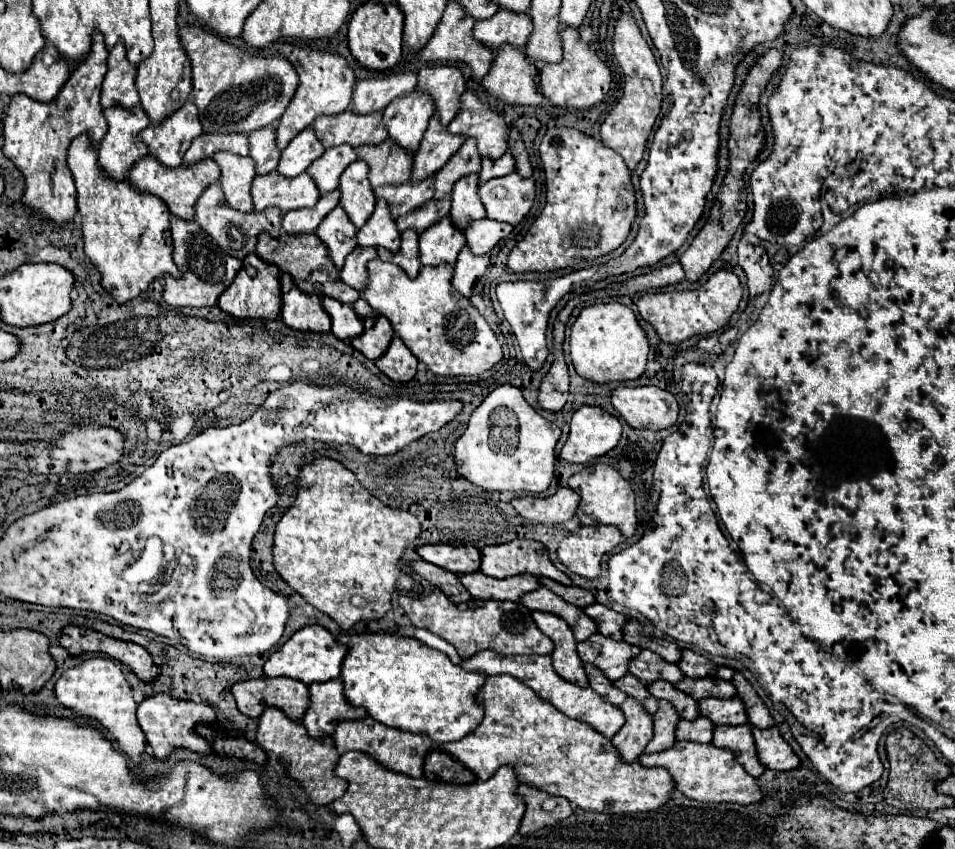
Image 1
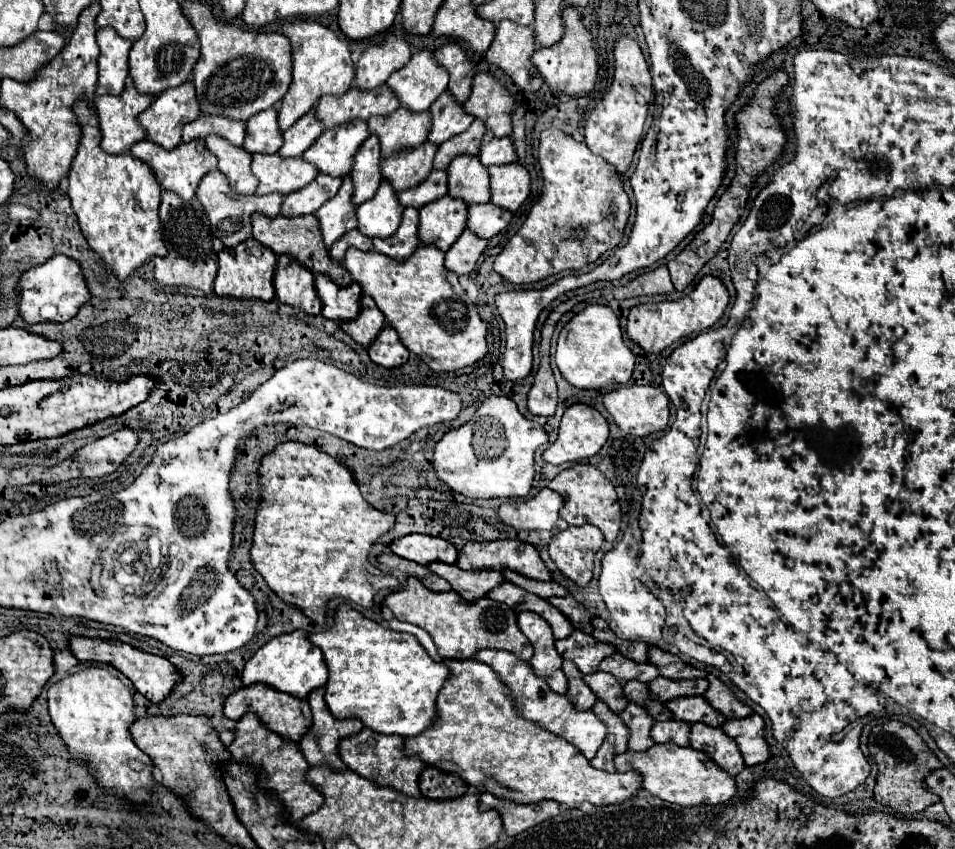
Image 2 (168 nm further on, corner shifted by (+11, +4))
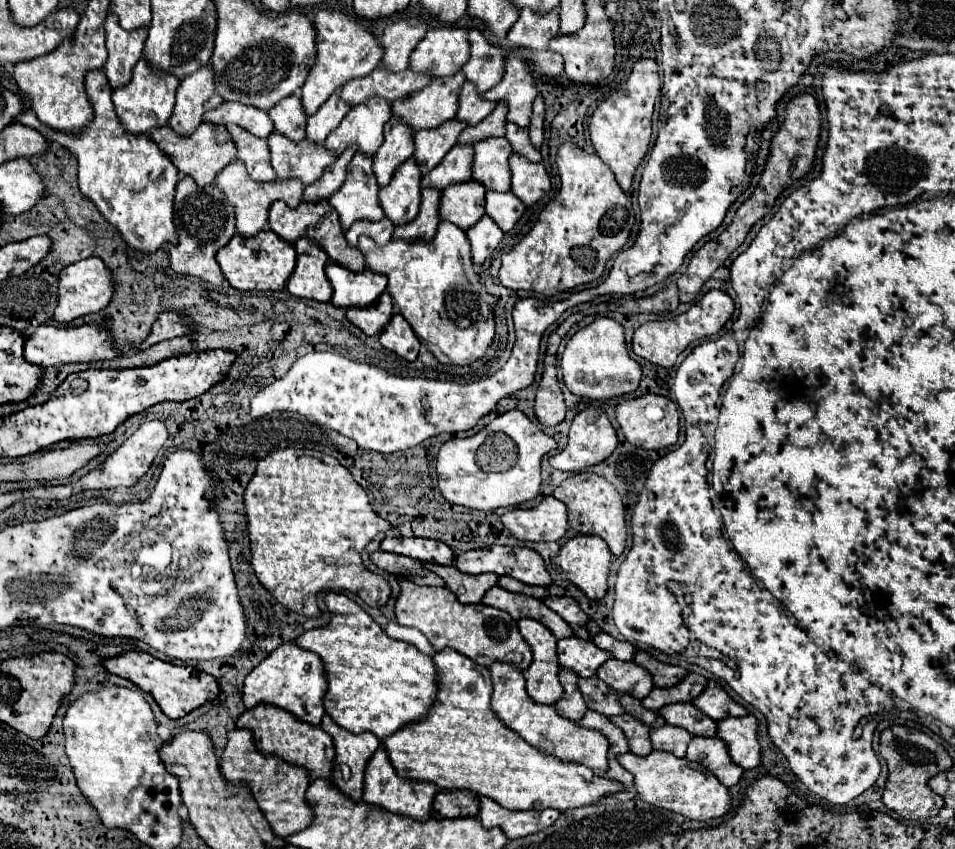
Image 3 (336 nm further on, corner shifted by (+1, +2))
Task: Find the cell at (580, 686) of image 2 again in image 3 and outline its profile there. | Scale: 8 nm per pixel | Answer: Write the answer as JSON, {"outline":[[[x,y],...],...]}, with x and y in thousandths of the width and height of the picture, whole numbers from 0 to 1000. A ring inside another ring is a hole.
{"outline":[[[586,788],[586,804],[591,809],[591,821],[582,828],[584,840],[599,849],[607,849],[616,837],[616,830],[609,816],[605,816],[605,795],[597,793],[597,788]]]}

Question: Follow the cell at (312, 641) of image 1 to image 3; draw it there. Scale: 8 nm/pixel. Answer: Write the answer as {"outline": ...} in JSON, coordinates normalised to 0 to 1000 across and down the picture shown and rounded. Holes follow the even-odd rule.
{"outline":[[[306,755],[287,764],[270,786],[262,790],[262,795],[255,802],[253,823],[258,835],[270,828],[285,828],[289,833],[308,840],[316,849],[335,854],[335,847],[339,842],[341,809],[343,809],[343,800],[341,800],[341,788],[337,783],[337,776],[331,769],[316,764]]]}

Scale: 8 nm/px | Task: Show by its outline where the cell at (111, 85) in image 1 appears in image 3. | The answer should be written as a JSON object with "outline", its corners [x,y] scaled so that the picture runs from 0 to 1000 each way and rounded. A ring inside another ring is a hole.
{"outline":[[[117,15],[109,25],[109,34],[113,55],[113,69],[109,74],[109,84],[115,95],[115,102],[126,105],[128,100],[136,98],[138,81],[149,69],[155,34],[130,37]]]}

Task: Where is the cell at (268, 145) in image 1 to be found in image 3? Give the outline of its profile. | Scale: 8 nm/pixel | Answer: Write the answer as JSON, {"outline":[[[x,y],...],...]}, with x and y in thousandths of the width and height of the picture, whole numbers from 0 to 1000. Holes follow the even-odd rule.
{"outline":[[[306,112],[295,117],[291,124],[287,124],[281,131],[285,145],[287,145],[287,154],[295,157],[297,161],[302,161],[304,166],[312,168],[318,164],[318,152],[320,152],[320,133],[316,128],[314,114]]]}

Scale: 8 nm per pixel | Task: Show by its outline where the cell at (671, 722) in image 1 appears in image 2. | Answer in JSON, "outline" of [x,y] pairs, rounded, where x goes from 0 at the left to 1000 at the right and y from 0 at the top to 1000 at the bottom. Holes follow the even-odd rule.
{"outline":[[[658,828],[653,837],[647,840],[649,847],[653,849],[653,854],[660,861],[660,870],[658,870],[658,882],[662,885],[676,885],[685,878],[683,868],[681,868],[681,856],[685,852],[685,847],[672,837],[672,833],[666,833],[664,828]]]}

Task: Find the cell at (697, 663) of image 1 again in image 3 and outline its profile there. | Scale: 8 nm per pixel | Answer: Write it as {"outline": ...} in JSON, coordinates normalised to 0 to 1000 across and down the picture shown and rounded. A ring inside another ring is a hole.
{"outline":[[[668,767],[664,771],[664,781],[672,783],[674,788],[679,788],[683,793],[687,809],[704,809],[704,807],[710,807],[710,802],[714,802],[720,795],[720,790],[716,786],[693,781],[693,779],[689,779],[687,774],[683,774],[676,767]]]}

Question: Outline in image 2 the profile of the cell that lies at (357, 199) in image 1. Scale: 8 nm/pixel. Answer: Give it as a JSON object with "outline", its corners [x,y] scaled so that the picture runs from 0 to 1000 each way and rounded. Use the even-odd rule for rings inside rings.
{"outline":[[[387,159],[381,171],[377,173],[375,183],[371,185],[371,197],[366,201],[366,208],[371,213],[371,241],[377,241],[392,232],[400,206],[398,206],[398,164],[394,159]]]}

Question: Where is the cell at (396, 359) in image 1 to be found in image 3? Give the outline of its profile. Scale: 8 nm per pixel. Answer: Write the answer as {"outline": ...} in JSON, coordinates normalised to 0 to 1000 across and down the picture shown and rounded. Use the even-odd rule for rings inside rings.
{"outline":[[[421,371],[410,373],[410,378],[398,392],[398,404],[400,404],[400,409],[413,413],[415,418],[419,418],[425,425],[434,425],[438,420],[440,402]]]}

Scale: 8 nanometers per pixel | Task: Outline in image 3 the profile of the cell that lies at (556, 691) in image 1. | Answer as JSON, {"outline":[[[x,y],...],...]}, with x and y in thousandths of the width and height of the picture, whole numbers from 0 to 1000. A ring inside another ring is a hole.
{"outline":[[[517,781],[513,786],[515,804],[517,804],[517,819],[515,819],[515,835],[519,842],[545,868],[549,868],[555,878],[578,887],[586,894],[597,894],[603,899],[609,899],[618,906],[637,906],[637,873],[626,863],[624,859],[607,859],[605,852],[588,845],[582,840],[582,830],[565,830],[555,823],[551,814],[551,800],[547,790],[538,788],[534,781]]]}

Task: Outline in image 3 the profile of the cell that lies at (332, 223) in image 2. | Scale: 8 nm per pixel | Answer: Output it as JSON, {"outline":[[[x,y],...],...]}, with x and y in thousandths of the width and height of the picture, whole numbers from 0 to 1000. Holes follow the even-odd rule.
{"outline":[[[373,180],[371,187],[366,190],[364,194],[364,206],[362,206],[362,213],[358,218],[358,223],[354,223],[354,227],[350,227],[350,232],[346,232],[343,237],[352,251],[356,253],[356,263],[358,263],[358,272],[364,272],[369,263],[373,260],[398,260],[402,256],[402,249],[396,239],[396,216],[394,216],[394,208],[390,204],[390,187],[379,183],[379,180]]]}

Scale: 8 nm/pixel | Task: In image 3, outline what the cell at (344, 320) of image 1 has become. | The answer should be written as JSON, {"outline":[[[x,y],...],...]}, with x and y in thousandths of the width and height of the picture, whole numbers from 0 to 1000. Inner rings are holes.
{"outline":[[[346,307],[341,312],[341,324],[350,340],[346,357],[356,364],[387,362],[404,340],[404,326],[385,317],[381,322],[369,322]]]}

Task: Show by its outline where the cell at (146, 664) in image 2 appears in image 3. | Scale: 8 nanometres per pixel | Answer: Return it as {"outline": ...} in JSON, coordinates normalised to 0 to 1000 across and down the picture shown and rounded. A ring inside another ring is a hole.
{"outline":[[[132,767],[128,771],[121,774],[113,774],[109,776],[109,786],[119,793],[126,795],[130,800],[136,800],[138,804],[142,804],[149,814],[157,816],[161,821],[161,826],[168,830],[168,835],[178,845],[178,847],[188,847],[195,840],[199,840],[201,835],[214,830],[220,823],[226,823],[230,819],[228,804],[222,795],[205,788],[205,786],[188,786],[188,783],[180,783],[174,779],[168,779],[163,774],[159,774],[157,769],[145,769],[145,767]]]}

